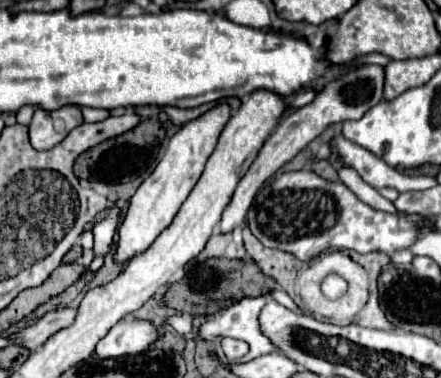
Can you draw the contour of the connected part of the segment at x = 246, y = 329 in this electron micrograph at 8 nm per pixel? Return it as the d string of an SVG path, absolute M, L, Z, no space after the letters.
M259 295L259 297L243 297L241 301L229 305L225 309L223 319L207 321L199 327L199 335L195 337L195 341L197 339L211 341L219 335L235 337L249 343L249 359L273 353L273 343L269 343L269 339L265 339L265 335L261 335L261 329L257 327L257 315L265 305L265 301L267 297Z

